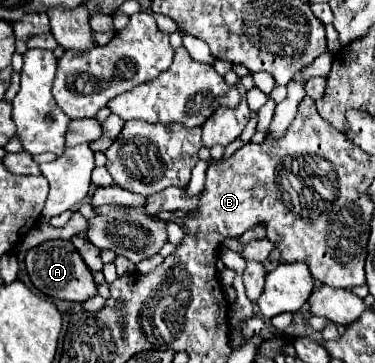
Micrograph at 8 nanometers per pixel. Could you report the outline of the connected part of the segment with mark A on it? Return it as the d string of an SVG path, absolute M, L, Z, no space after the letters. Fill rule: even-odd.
M52 239L30 249L26 253L26 269L36 289L42 291L44 295L66 299L66 301L76 301L76 303L84 303L96 295L98 285L94 283L94 275L84 263L84 259L80 257L80 253L76 251L76 247L72 245L72 241Z

